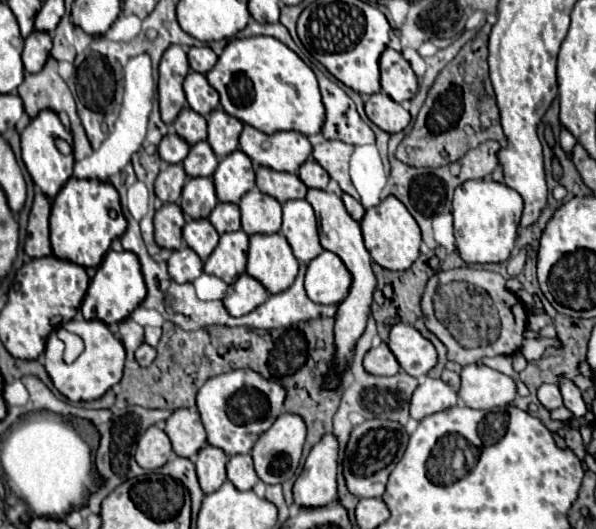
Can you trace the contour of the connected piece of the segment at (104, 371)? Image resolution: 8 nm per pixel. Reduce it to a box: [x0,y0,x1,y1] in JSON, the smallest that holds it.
[45,320,125,402]

